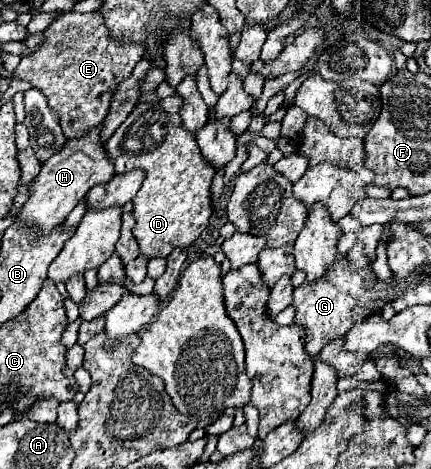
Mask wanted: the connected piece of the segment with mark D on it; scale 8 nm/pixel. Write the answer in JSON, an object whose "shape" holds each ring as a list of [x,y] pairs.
{"shape":[[[181,96],[169,98],[143,98],[127,120],[107,140],[107,154],[115,162],[115,172],[141,168],[147,172],[147,180],[133,198],[133,216],[137,220],[133,234],[141,252],[147,258],[169,256],[173,248],[187,248],[207,228],[213,204],[211,204],[211,180],[215,168],[207,164],[199,152],[195,136],[181,126],[179,108]]]}

